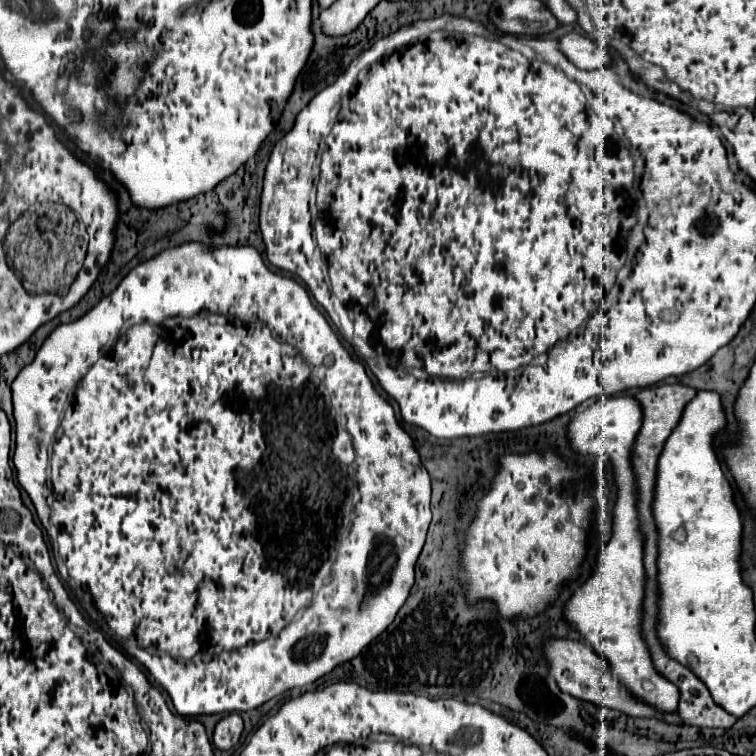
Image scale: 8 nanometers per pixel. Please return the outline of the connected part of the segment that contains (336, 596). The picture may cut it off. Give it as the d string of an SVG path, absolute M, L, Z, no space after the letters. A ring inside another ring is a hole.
M185 242L181 246L167 248L151 260L135 266L121 280L117 290L103 298L83 318L71 324L61 324L51 332L51 336L47 336L35 360L27 368L23 368L23 372L15 378L11 392L13 418L17 430L17 448L13 456L17 480L33 500L37 516L43 528L47 530L49 542L55 550L57 568L61 572L65 586L75 596L75 600L93 624L111 630L125 640L123 648L127 650L127 654L135 658L153 676L153 680L169 694L175 710L181 716L249 712L271 700L275 694L283 694L291 688L313 684L317 678L325 676L335 666L359 656L359 652L395 620L399 608L405 604L415 584L415 564L419 552L423 550L425 534L431 524L431 476L427 468L421 464L421 458L413 446L411 436L397 424L393 406L375 390L375 384L367 376L363 364L357 364L343 348L327 318L313 306L307 290L293 278L271 272L263 264L259 252L253 246L205 246L201 242ZM265 324L281 342L271 336ZM51 396L57 396L53 400L61 402L69 400L63 412L61 426L57 428L55 444L51 432ZM353 460L357 464L359 486L355 478ZM357 490L361 490L361 500L353 510L353 492ZM351 512L355 514L352 525L349 518ZM61 536L67 538L67 544L59 542Z

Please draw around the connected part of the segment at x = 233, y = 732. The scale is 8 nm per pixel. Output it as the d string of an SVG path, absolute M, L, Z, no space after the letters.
M229 714L223 720L217 722L215 730L213 730L213 744L219 750L229 750L233 748L243 732L243 720L239 714Z

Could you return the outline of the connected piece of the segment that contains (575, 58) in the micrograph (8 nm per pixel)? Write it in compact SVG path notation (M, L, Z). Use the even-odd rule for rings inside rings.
M571 32L565 34L559 42L561 42L561 52L565 52L565 56L583 70L597 70L611 66L609 54L589 36Z

